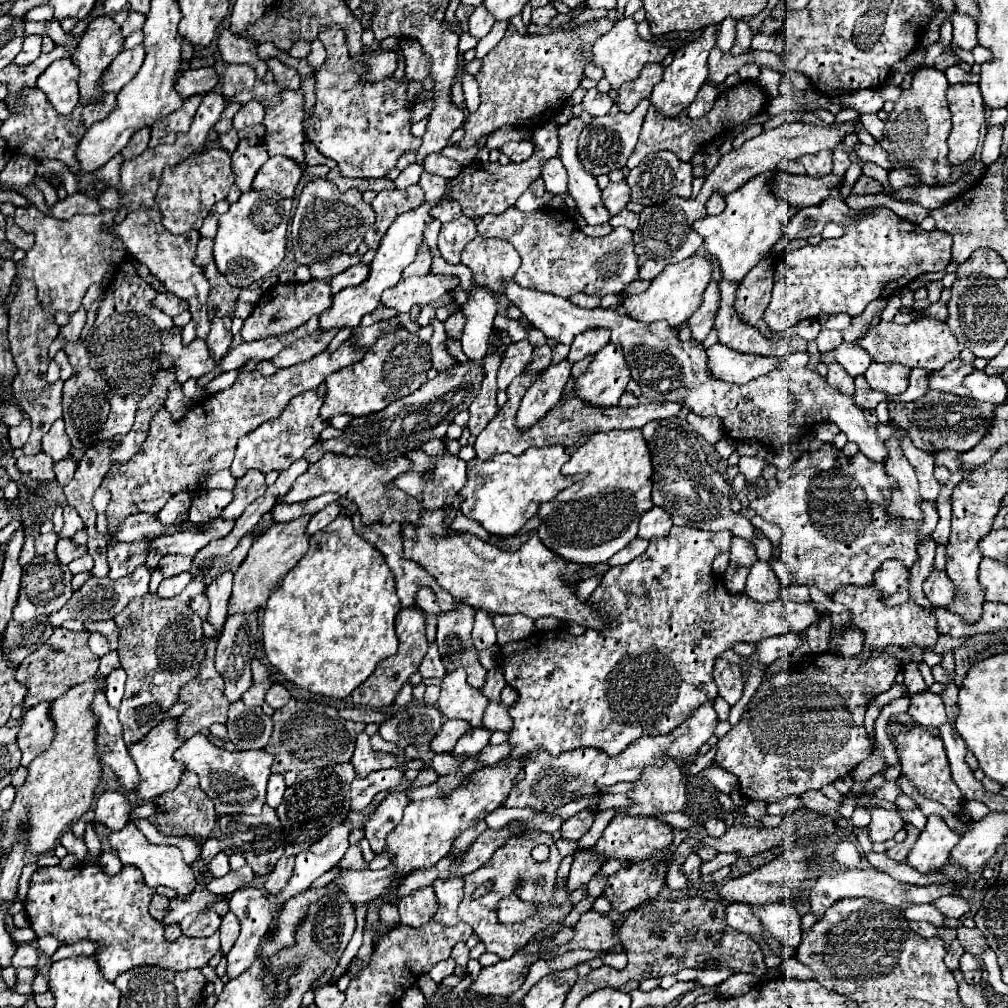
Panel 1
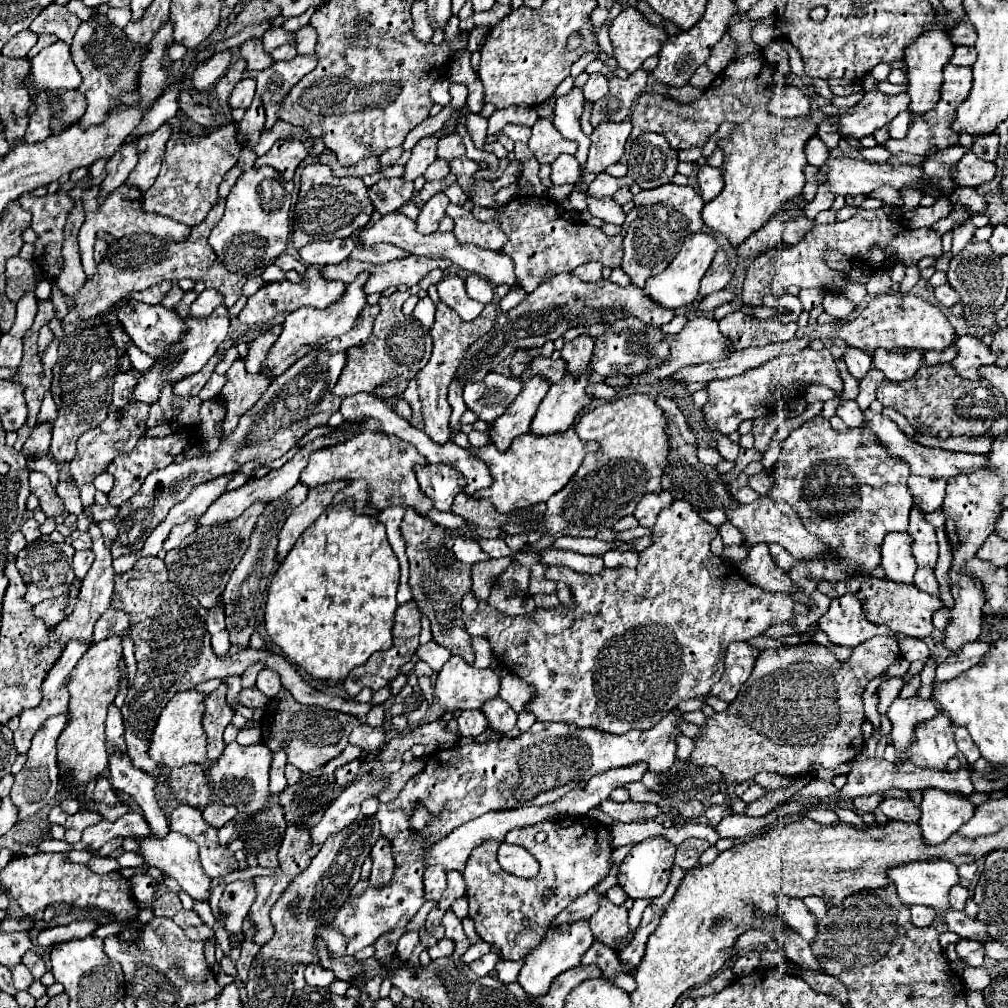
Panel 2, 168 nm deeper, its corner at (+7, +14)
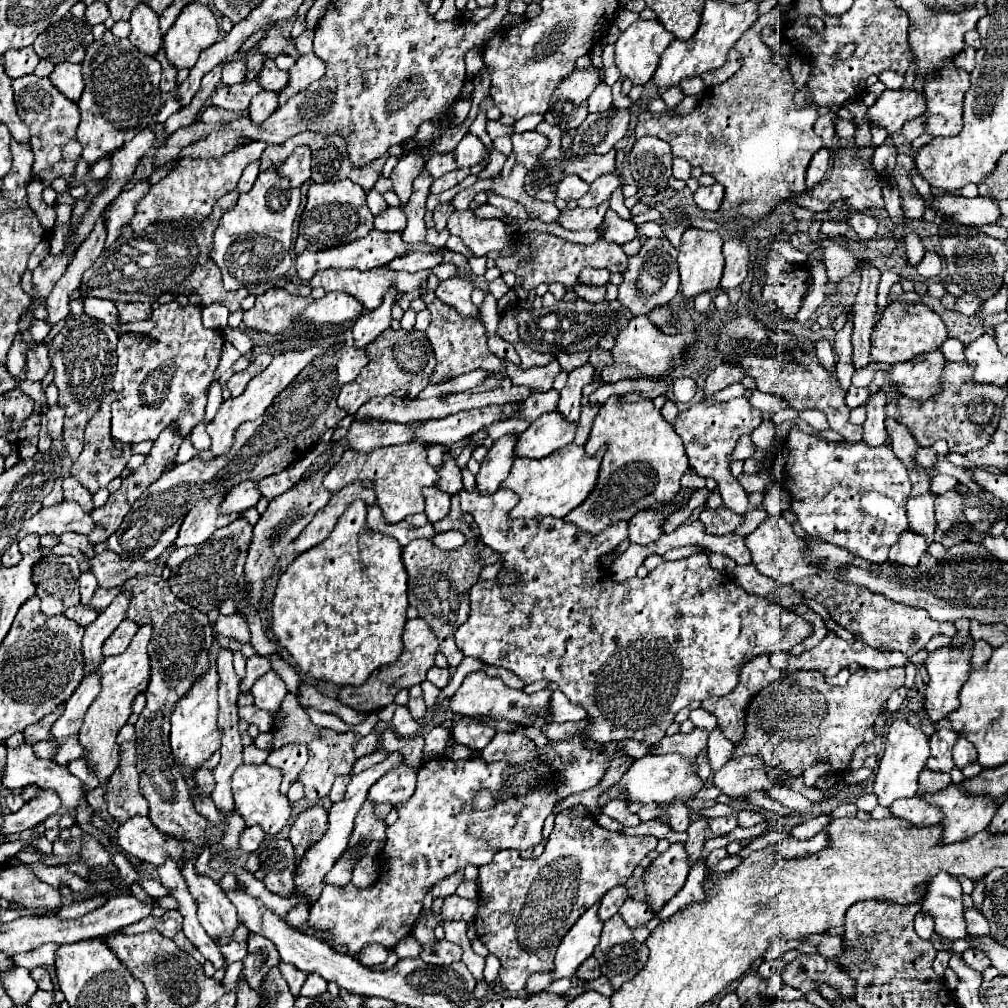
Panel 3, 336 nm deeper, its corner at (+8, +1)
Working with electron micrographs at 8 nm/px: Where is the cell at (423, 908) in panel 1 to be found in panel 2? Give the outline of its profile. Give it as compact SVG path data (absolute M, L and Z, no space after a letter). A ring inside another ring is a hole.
M431 866L425 872L425 900L433 900L437 904L445 888L447 888L447 872L441 870L441 866Z

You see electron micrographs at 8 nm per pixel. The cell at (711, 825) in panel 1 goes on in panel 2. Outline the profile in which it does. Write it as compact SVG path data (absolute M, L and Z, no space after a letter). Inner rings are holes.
M715 804L715 806L709 806L705 810L705 816L707 816L711 826L717 826L725 816L731 816L731 814L733 814L733 810L729 806L725 806L725 804Z

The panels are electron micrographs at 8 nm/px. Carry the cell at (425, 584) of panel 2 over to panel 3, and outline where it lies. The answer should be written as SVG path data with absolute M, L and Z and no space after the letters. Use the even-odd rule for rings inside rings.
M466 523L460 531L466 537L466 543L452 551L442 551L428 539L414 539L402 549L402 561L408 573L408 601L432 627L436 639L440 641L440 651L446 655L452 669L456 669L464 659L454 643L454 633L468 619L468 591L478 581L482 567L500 561L500 555L480 541L480 533L474 523Z

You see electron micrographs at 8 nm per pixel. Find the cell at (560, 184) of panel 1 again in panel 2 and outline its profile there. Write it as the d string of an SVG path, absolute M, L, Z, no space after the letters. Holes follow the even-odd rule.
M561 154L553 164L551 164L551 180L553 184L577 184L581 176L581 166L575 156Z

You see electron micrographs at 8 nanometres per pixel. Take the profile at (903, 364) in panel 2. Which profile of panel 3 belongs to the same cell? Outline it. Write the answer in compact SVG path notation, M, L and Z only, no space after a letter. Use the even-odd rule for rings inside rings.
M932 351L932 355L920 355L904 363L894 363L888 377L898 393L910 399L926 399L938 391L944 363L944 355L940 351Z

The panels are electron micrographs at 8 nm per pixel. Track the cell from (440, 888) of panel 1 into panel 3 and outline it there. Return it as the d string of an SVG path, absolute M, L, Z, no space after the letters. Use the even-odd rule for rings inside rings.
M450 895L448 899L444 899L444 905L442 905L442 921L454 921L454 919L472 921L476 911L478 911L476 901L468 901L458 895Z

